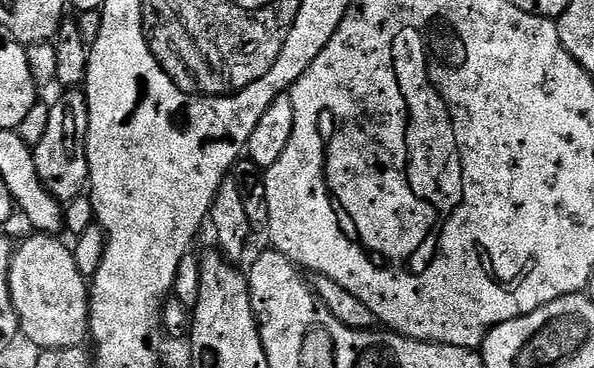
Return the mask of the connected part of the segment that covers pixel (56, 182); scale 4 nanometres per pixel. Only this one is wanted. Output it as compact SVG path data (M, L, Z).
M67 90L56 104L50 105L49 126L45 138L34 145L35 166L44 187L60 202L84 195L87 178L87 98L82 91Z

